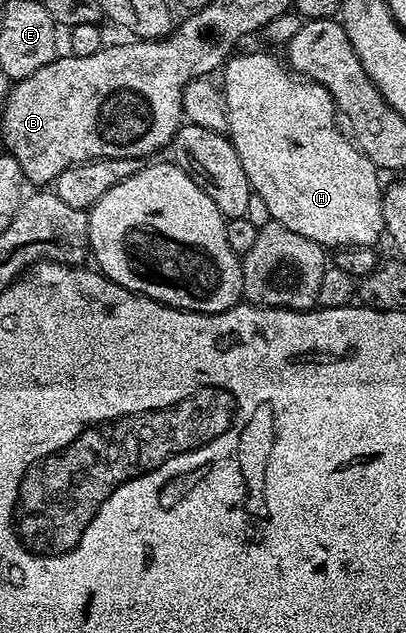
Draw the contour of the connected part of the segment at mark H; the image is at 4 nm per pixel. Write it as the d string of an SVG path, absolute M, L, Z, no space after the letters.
M239 51L221 69L221 74L223 73L221 88L227 104L227 133L237 151L237 159L241 159L241 167L245 167L245 175L249 179L254 196L258 200L259 197L263 200L263 205L267 208L268 213L266 216L270 220L280 221L282 225L289 227L289 231L297 231L297 235L305 235L316 241L318 245L324 247L374 246L376 244L375 240L379 236L382 238L385 233L383 223L384 186L379 185L380 170L376 169L374 163L359 150L359 146L355 144L354 140L349 139L346 132L343 134L339 130L339 125L335 122L335 117L337 118L335 100L329 95L329 91L325 91L325 87L306 79L300 79L294 72L285 68L284 62L280 58L279 61L271 53L242 53L242 51Z

